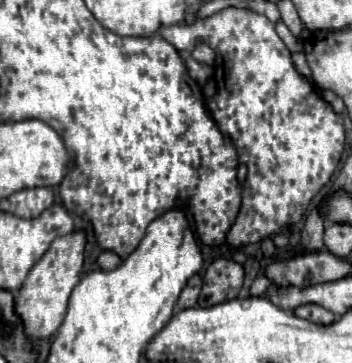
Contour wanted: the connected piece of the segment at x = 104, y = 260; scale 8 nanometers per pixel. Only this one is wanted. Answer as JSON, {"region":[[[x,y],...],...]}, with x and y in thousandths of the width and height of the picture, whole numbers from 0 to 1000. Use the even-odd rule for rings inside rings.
{"region":[[[313,689],[290,694],[290,700],[278,705],[273,722],[278,722],[278,733],[284,733],[290,744],[324,744],[324,738],[341,733],[341,711],[335,711],[335,700],[324,700],[324,694],[313,694]]]}

